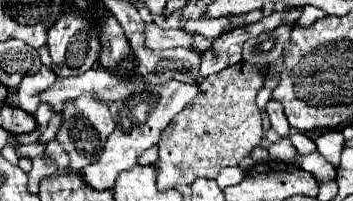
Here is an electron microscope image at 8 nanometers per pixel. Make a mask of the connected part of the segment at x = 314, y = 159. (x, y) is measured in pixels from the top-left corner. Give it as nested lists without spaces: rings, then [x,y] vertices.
[[[315,151],[315,153],[309,153],[309,155],[299,155],[299,153],[297,153],[295,159],[293,159],[293,163],[295,163],[297,167],[309,171],[319,183],[331,181],[331,179],[335,179],[335,175],[337,175],[335,167],[333,167],[329,161],[325,161],[325,157],[319,155],[317,151]]]

